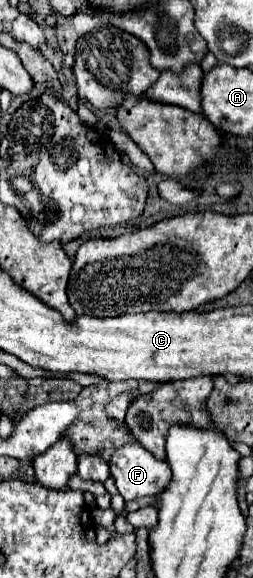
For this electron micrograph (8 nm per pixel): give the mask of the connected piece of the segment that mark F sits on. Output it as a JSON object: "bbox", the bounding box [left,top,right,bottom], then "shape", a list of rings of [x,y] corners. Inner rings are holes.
{"bbox":[110,442,172,502],"shape":[[[126,442],[114,450],[110,458],[110,476],[114,478],[124,502],[142,496],[156,496],[172,478],[170,466],[154,458],[154,454],[144,450],[138,442]]]}

